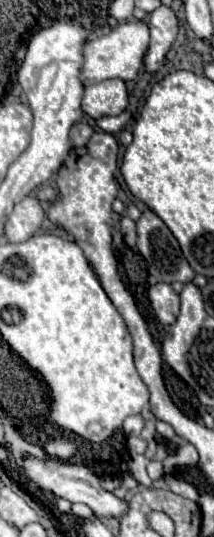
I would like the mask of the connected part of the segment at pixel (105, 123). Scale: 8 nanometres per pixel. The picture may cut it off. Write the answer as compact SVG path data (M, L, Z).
M128 111L116 117L104 117L96 120L97 125L105 132L117 134L131 120L132 114Z

